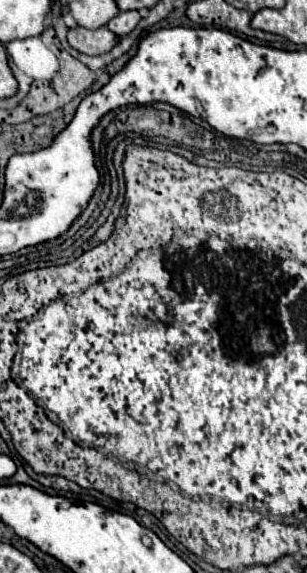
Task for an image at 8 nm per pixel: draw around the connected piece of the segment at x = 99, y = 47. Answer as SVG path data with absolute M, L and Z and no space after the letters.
M74 27L68 31L70 47L86 55L102 55L110 51L116 45L116 41L118 37L108 27L98 27L98 29Z

